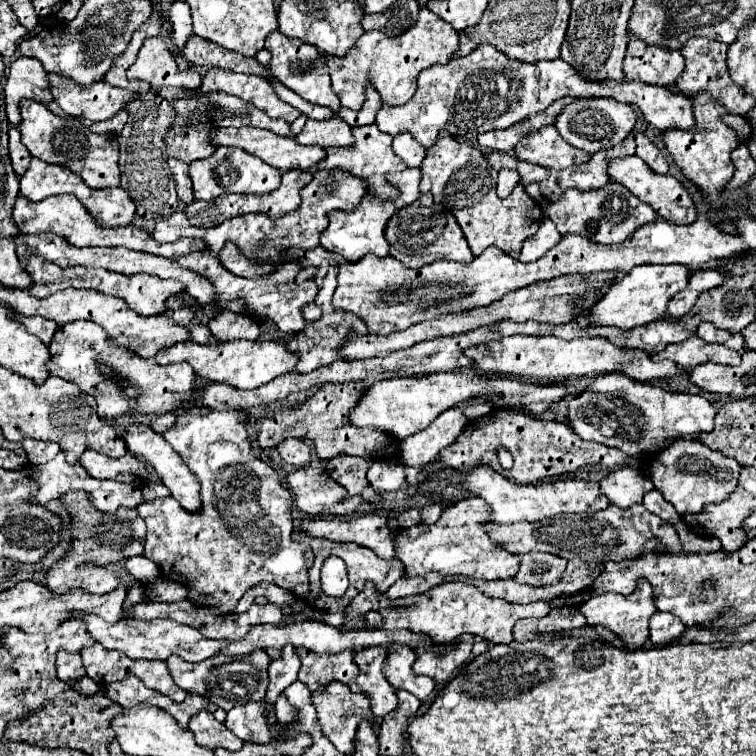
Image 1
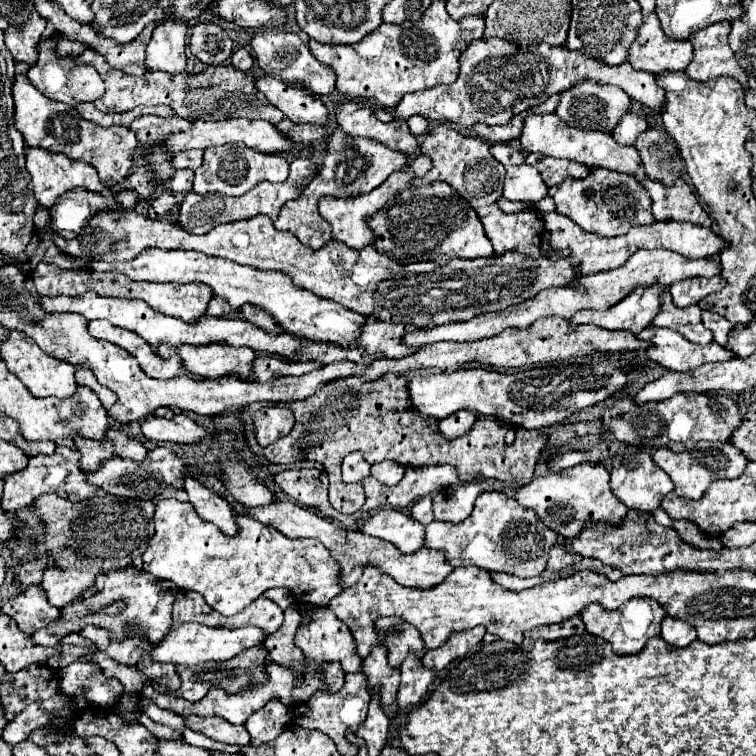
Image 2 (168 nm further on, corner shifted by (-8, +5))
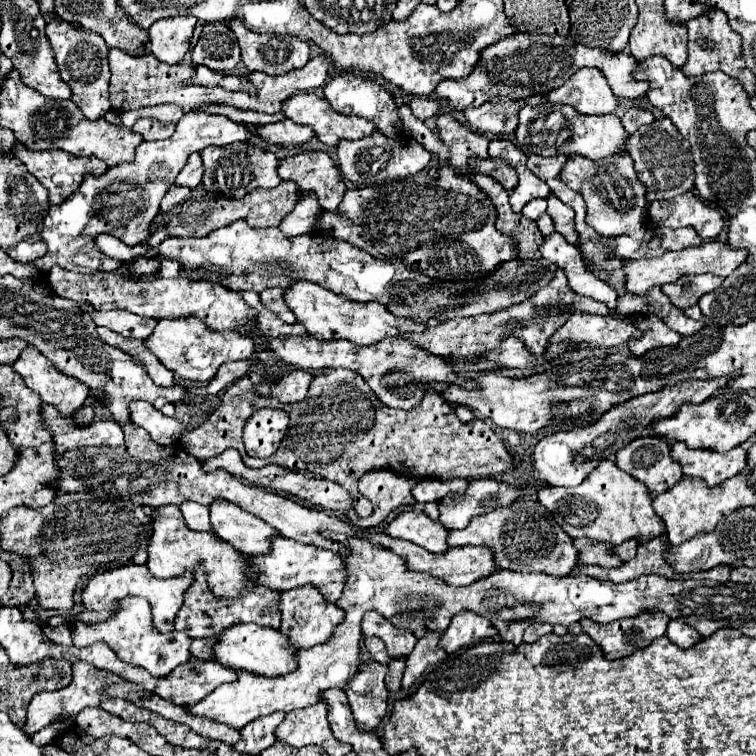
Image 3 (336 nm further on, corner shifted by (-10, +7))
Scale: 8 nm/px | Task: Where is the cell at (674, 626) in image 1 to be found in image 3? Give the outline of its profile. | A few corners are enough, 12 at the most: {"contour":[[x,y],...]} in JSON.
{"contour":[[671,621],[665,633],[681,649],[693,647],[701,635],[683,621]]}

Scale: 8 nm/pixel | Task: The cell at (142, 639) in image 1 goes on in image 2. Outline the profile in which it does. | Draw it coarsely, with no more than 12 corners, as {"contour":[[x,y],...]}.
{"contour":[[181,625],[153,647],[161,663],[229,661],[263,647],[257,627]]}

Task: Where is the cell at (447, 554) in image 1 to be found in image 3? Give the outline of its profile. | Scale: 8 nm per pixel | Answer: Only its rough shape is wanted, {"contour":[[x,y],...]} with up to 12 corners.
{"contour":[[517,499],[447,535],[491,547],[511,571],[565,577],[569,535],[537,501]]}

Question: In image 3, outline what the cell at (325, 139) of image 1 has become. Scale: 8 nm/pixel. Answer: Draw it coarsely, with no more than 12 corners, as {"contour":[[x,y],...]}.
{"contour":[[291,119],[251,125],[265,141],[285,147],[307,143],[315,137],[311,127]]}

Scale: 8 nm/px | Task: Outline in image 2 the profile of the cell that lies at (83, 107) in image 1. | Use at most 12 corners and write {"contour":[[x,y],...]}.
{"contour":[[97,51],[105,95],[95,107],[125,113],[169,105],[183,119],[281,121],[255,89],[257,77],[231,65],[201,73],[111,67]]}

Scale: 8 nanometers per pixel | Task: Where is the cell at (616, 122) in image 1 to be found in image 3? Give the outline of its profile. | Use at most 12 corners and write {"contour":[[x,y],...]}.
{"contour":[[579,69],[547,93],[583,115],[617,109],[605,75]]}

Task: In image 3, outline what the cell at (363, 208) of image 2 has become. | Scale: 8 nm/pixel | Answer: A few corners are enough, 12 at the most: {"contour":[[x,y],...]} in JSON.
{"contour":[[325,151],[285,157],[281,179],[293,179],[299,193],[315,191],[331,213],[347,191]]}

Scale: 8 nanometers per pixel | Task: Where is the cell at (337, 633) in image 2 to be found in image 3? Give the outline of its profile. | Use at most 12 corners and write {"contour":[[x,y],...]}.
{"contour":[[311,585],[283,591],[295,649],[327,643],[345,611]]}

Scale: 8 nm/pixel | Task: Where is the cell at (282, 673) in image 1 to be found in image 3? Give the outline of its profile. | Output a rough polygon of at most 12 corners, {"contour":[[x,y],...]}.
{"contour":[[271,713],[241,729],[237,751],[259,755],[275,743],[285,713]]}

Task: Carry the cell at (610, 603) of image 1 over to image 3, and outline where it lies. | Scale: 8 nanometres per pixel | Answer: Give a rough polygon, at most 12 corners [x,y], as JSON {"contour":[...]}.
{"contour":[[663,611],[607,625],[585,617],[583,631],[607,659],[621,659],[661,637]]}

